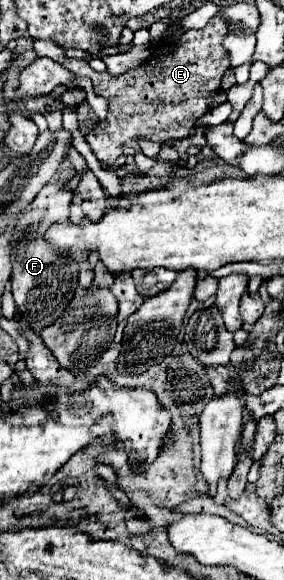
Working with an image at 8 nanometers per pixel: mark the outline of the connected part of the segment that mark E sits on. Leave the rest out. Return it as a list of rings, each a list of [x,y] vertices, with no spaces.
[[[213,17],[205,29],[199,29],[199,31],[191,29],[191,31],[183,33],[179,39],[175,39],[175,43],[171,47],[157,45],[153,49],[151,63],[131,69],[119,77],[101,77],[101,73],[93,71],[87,61],[67,57],[67,61],[63,61],[63,67],[67,67],[69,71],[73,71],[79,77],[89,77],[93,81],[95,93],[109,101],[109,117],[105,121],[101,121],[93,133],[87,135],[87,143],[93,149],[93,153],[97,155],[97,159],[103,163],[115,163],[115,159],[123,153],[123,143],[127,139],[133,139],[133,141],[137,137],[145,137],[149,141],[185,139],[189,135],[191,127],[195,125],[195,121],[209,109],[209,105],[207,105],[209,95],[213,95],[215,91],[221,89],[221,77],[231,67],[229,55],[223,47],[225,35],[227,35],[227,23],[223,23],[219,17]]]

